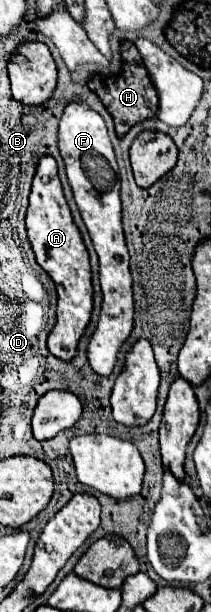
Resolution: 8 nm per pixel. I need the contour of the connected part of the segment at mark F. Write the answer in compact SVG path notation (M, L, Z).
M70 103L64 109L58 129L58 147L66 163L68 183L74 191L80 215L92 237L94 249L100 257L100 285L102 285L102 313L98 327L88 345L90 367L98 375L110 375L122 343L134 329L134 299L130 277L130 255L122 229L122 205L120 205L120 179L114 149L104 125L104 119L82 103Z

